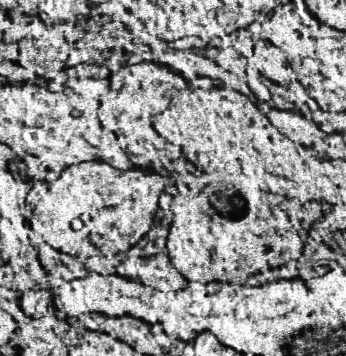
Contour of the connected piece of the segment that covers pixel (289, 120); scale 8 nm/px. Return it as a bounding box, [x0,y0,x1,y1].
[267,110,325,146]

